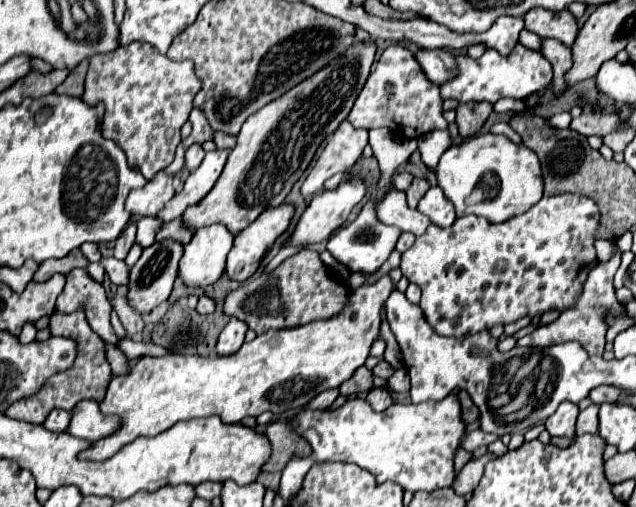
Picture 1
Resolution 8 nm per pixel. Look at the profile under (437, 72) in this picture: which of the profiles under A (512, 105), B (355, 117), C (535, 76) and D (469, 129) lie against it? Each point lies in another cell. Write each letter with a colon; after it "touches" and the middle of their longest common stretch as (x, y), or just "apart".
A: apart
B: touches (424, 72)
C: touches (456, 74)
D: apart

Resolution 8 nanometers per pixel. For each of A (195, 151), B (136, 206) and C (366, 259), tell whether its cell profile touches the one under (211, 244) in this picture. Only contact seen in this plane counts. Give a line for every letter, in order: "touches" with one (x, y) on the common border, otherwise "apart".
A: apart
B: apart
C: apart

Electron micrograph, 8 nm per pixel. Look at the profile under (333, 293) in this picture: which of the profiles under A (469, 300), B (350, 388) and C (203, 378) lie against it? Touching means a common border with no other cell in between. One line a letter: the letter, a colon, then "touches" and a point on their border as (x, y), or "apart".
A: apart
B: apart
C: touches (308, 322)

